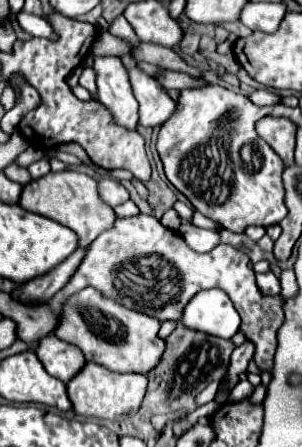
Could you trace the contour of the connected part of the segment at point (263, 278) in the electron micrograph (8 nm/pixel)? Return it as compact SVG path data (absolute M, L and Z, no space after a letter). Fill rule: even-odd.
M271 271L269 273L257 273L257 285L259 285L261 293L265 293L265 295L277 295L281 291L279 279Z

